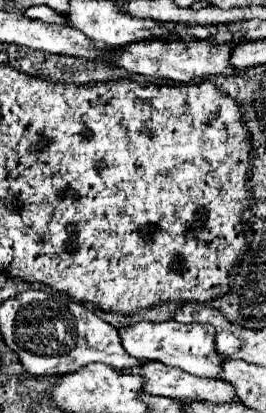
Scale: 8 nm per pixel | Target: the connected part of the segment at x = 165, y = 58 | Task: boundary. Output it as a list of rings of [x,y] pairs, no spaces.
[[[163,39],[157,41],[139,41],[133,45],[121,47],[121,57],[117,57],[117,65],[127,69],[129,73],[139,73],[145,77],[155,77],[155,79],[171,79],[171,81],[181,81],[181,83],[191,83],[197,79],[209,79],[213,75],[235,75],[243,77],[247,75],[247,69],[237,69],[231,65],[231,51],[227,45],[211,45],[207,41],[201,43],[191,43],[191,45],[181,45],[179,41],[165,43]]]

